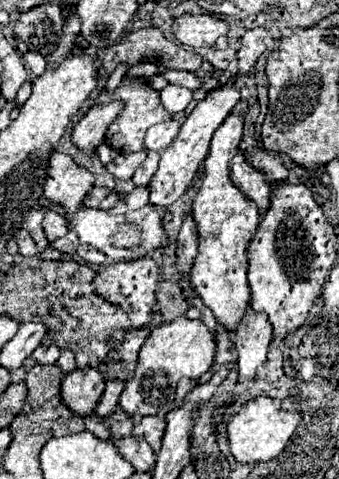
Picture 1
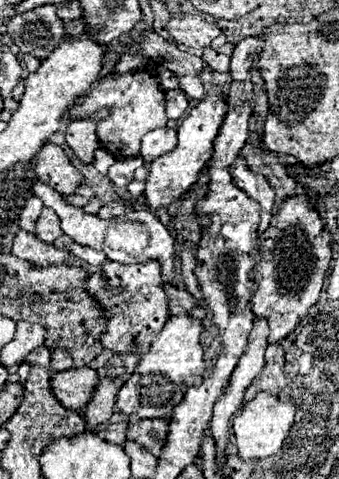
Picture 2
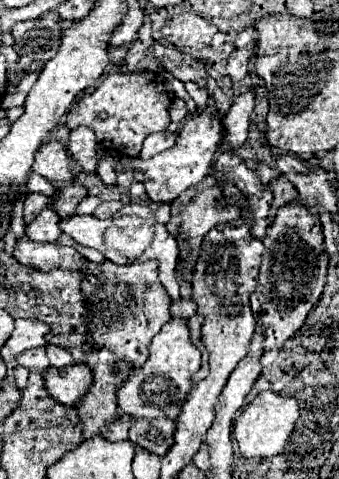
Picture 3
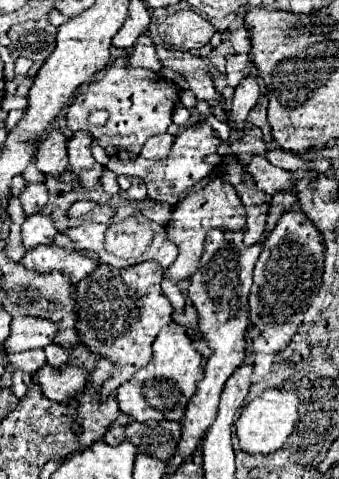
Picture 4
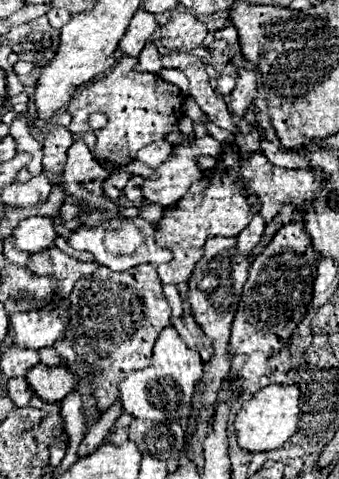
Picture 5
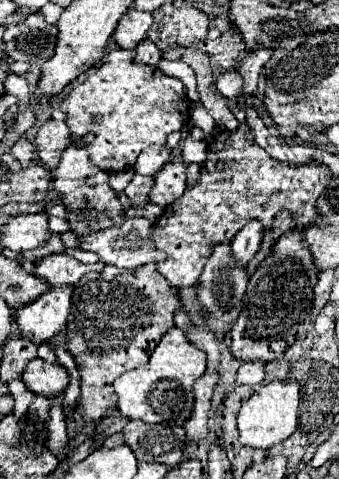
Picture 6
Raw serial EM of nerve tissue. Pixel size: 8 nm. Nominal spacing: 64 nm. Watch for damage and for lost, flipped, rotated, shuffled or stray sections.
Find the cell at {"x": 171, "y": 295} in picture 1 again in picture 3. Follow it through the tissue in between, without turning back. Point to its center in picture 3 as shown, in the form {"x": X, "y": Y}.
{"x": 184, "y": 310}

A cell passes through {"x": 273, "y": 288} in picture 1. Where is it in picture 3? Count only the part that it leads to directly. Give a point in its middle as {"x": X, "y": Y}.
{"x": 294, "y": 268}

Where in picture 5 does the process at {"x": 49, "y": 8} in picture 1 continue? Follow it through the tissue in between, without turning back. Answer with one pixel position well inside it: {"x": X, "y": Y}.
{"x": 36, "y": 42}

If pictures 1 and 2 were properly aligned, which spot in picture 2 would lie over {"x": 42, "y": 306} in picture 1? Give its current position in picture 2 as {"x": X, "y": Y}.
{"x": 38, "y": 308}

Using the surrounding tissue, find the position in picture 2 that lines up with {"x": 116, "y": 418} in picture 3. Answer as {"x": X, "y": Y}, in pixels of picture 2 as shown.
{"x": 113, "y": 420}

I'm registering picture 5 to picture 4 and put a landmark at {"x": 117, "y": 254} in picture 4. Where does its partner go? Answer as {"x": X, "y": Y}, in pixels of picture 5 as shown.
{"x": 114, "y": 255}

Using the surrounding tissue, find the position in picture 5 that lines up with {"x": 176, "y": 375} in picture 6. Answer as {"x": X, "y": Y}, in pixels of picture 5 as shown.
{"x": 175, "y": 375}

